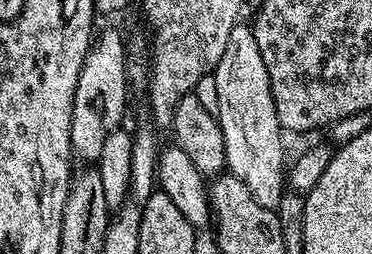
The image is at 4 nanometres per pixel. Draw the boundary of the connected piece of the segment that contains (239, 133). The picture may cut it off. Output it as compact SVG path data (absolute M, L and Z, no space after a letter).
M238 22L233 27L231 38L227 38L227 50L223 50L223 58L219 58L212 76L217 95L215 115L223 130L228 175L239 178L239 182L251 190L259 206L276 210L287 188L287 159L285 144L281 141L283 129L271 94L271 78L248 23Z

